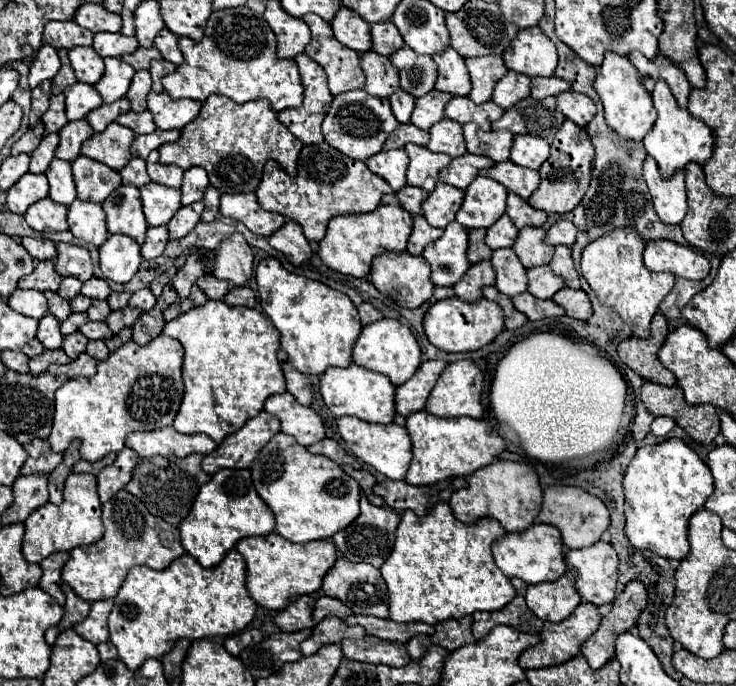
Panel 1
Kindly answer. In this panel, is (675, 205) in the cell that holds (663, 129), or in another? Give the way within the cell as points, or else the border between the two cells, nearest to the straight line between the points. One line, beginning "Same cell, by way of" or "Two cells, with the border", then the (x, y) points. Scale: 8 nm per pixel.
Two cells, with the border (647, 155), (650, 155), (658, 163), (660, 174), (664, 178), (671, 178), (675, 173), (677, 173), (678, 170), (685, 169)

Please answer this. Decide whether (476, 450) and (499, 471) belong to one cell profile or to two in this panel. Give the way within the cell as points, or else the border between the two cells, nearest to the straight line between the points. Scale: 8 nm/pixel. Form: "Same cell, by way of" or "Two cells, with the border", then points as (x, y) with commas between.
Two cells, with the border (466, 478), (497, 461)

